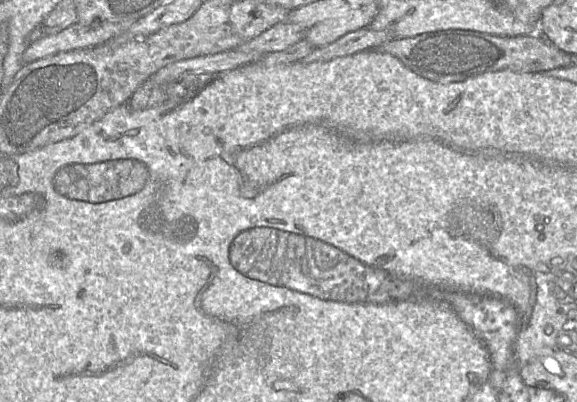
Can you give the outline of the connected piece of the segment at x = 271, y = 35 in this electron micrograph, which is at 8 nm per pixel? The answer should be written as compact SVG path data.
M280 22L236 49L260 52L263 55L283 50L304 39L304 29L291 22Z

